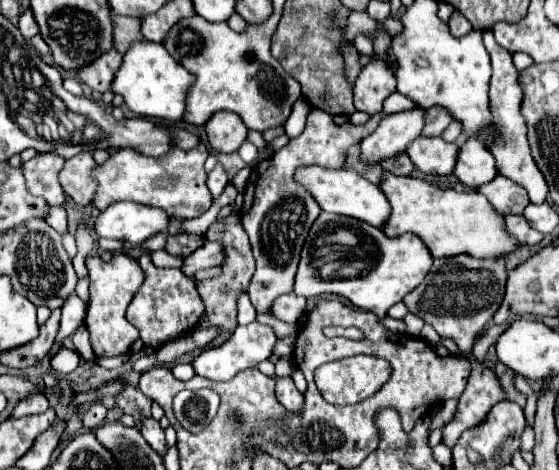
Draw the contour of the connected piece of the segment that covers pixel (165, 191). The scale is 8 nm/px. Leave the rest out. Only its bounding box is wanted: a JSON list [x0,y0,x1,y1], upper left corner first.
[93,142,213,218]

